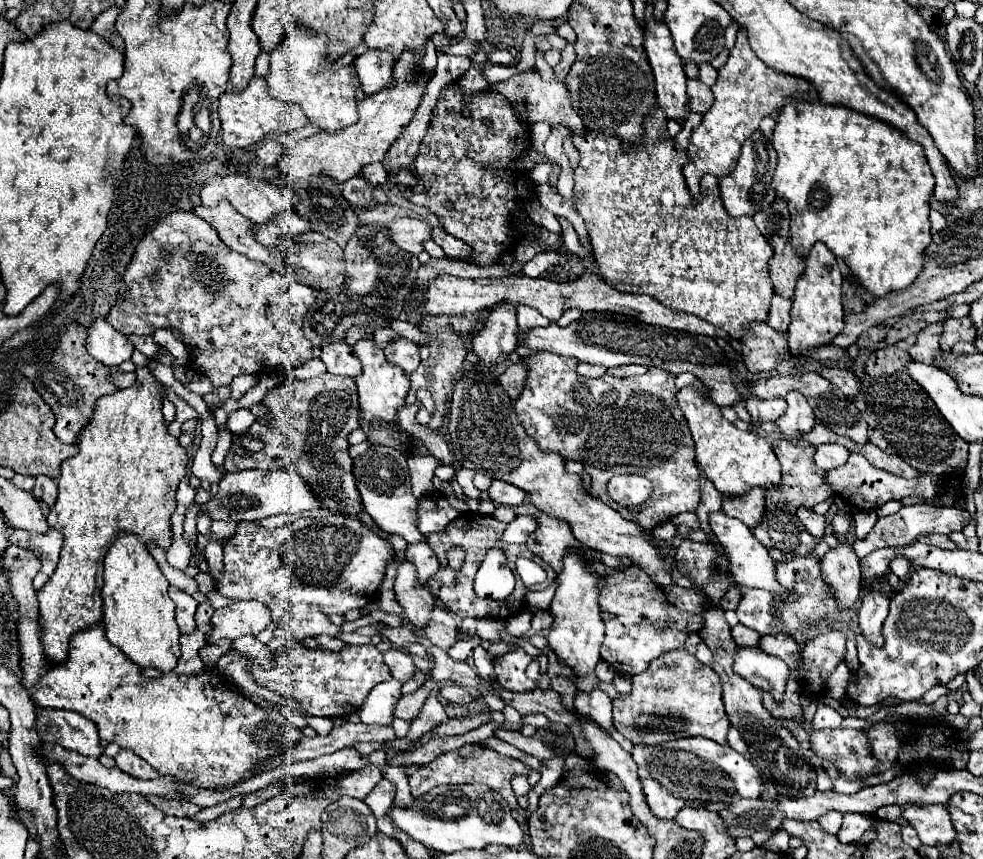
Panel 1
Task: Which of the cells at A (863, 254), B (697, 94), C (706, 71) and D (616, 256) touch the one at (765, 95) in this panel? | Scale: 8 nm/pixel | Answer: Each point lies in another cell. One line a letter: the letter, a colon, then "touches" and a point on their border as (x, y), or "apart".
A: touches (798, 99)
B: touches (713, 101)
C: touches (716, 79)
D: touches (699, 181)

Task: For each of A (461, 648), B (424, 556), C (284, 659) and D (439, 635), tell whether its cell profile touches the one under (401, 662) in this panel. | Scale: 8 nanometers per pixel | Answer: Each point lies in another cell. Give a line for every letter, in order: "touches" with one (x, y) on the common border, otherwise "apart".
A: apart
B: apart
C: touches (386, 665)
D: apart

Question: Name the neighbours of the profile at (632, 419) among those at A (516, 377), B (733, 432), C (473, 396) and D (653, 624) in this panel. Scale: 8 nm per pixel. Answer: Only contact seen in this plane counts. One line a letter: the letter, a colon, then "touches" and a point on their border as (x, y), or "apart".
A: touches (525, 379)
B: touches (689, 431)
C: touches (533, 438)
D: apart

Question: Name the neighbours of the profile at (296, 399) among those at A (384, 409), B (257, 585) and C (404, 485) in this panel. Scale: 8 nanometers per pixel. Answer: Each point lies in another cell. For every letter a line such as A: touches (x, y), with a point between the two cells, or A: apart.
A: touches (357, 400)
B: touches (348, 517)
C: touches (356, 485)

